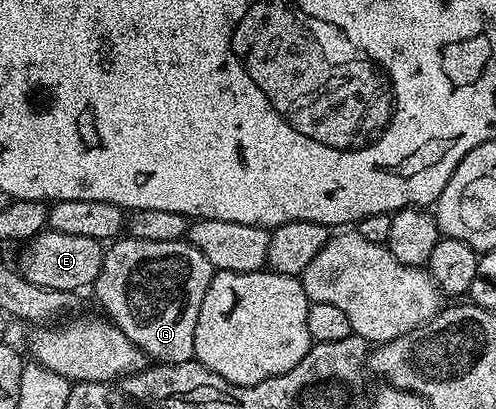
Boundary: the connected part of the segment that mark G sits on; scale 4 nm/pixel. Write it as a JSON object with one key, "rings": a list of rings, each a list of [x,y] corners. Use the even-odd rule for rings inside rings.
{"rings":[[[120,237],[104,250],[101,271],[93,284],[95,299],[103,306],[108,320],[115,324],[133,345],[147,354],[148,360],[159,363],[189,363],[195,359],[193,337],[197,329],[197,317],[201,313],[201,301],[211,284],[213,268],[205,258],[205,253],[187,242],[186,238],[177,241],[141,241],[130,237]]]}

